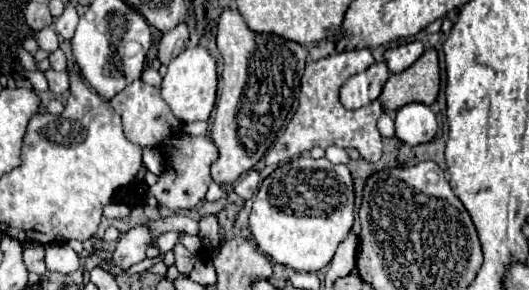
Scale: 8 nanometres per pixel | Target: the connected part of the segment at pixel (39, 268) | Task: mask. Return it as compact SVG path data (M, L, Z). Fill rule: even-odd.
M29 246L23 250L23 262L27 266L29 272L35 272L35 274L45 274L45 262L43 262L43 246Z

